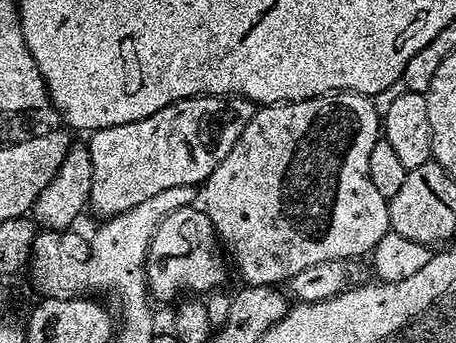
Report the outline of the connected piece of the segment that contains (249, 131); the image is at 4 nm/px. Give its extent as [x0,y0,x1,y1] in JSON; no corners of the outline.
[199,91,389,286]

